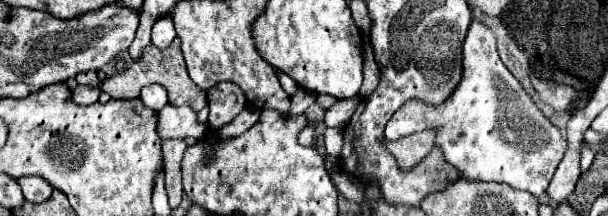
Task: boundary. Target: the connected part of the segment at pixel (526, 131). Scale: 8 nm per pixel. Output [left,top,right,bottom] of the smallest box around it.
[386,21,566,195]

